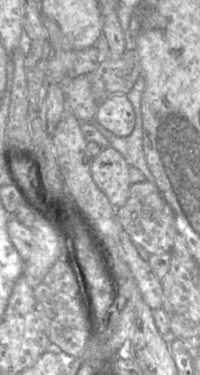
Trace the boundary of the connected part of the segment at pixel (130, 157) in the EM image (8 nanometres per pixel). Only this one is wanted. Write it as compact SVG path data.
M140 114L135 115L135 118L135 127L132 133L126 137L114 135L95 120L88 122L98 129L109 142L110 147L117 150L129 166L137 168L144 175L146 181L154 182L153 175L147 166L143 152L143 122Z

